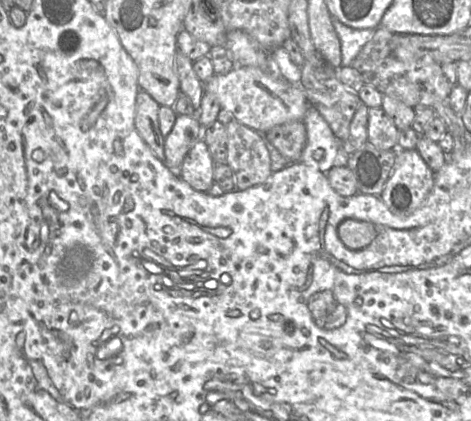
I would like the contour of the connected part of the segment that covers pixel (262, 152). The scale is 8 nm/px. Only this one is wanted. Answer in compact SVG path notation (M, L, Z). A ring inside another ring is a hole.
M233 119L226 125L227 159L236 190L264 183L271 176L269 147L264 135Z

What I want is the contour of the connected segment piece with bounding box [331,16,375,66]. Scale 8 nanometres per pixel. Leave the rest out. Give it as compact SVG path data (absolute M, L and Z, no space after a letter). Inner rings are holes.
M331 16L333 29L340 42L341 66L351 66L362 47L372 38L375 29L355 29Z

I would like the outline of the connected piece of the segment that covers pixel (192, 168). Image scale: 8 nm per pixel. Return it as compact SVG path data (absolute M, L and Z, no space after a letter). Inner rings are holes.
M199 139L184 158L180 178L192 189L207 192L214 183L214 161L207 145Z

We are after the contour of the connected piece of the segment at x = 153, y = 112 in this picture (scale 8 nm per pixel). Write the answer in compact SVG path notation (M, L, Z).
M144 90L135 96L135 127L153 154L164 163L164 137L159 125L160 105Z

